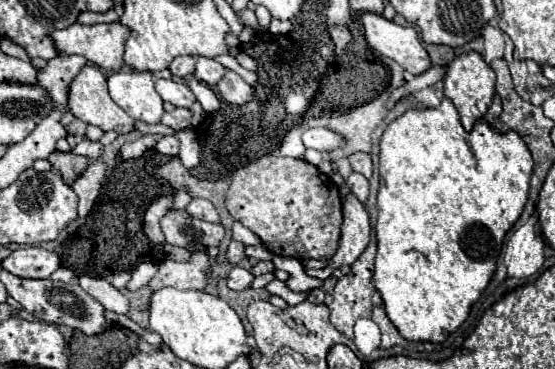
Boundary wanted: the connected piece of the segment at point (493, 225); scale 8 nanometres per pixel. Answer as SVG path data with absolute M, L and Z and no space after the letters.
M443 99L437 109L409 109L401 117L397 117L383 133L381 137L381 187L379 187L379 197L377 197L377 255L375 255L375 269L373 269L373 285L381 293L385 313L389 321L397 327L399 335L407 341L431 341L431 343L443 343L457 327L469 317L471 305L481 297L481 293L487 289L493 273L495 273L495 263L503 247L505 233L515 225L519 219L527 193L529 193L529 179L533 171L533 159L531 153L527 151L523 139L511 131L511 133L499 133L491 129L485 121L477 121L471 133L467 133L459 121L459 115L449 99Z

